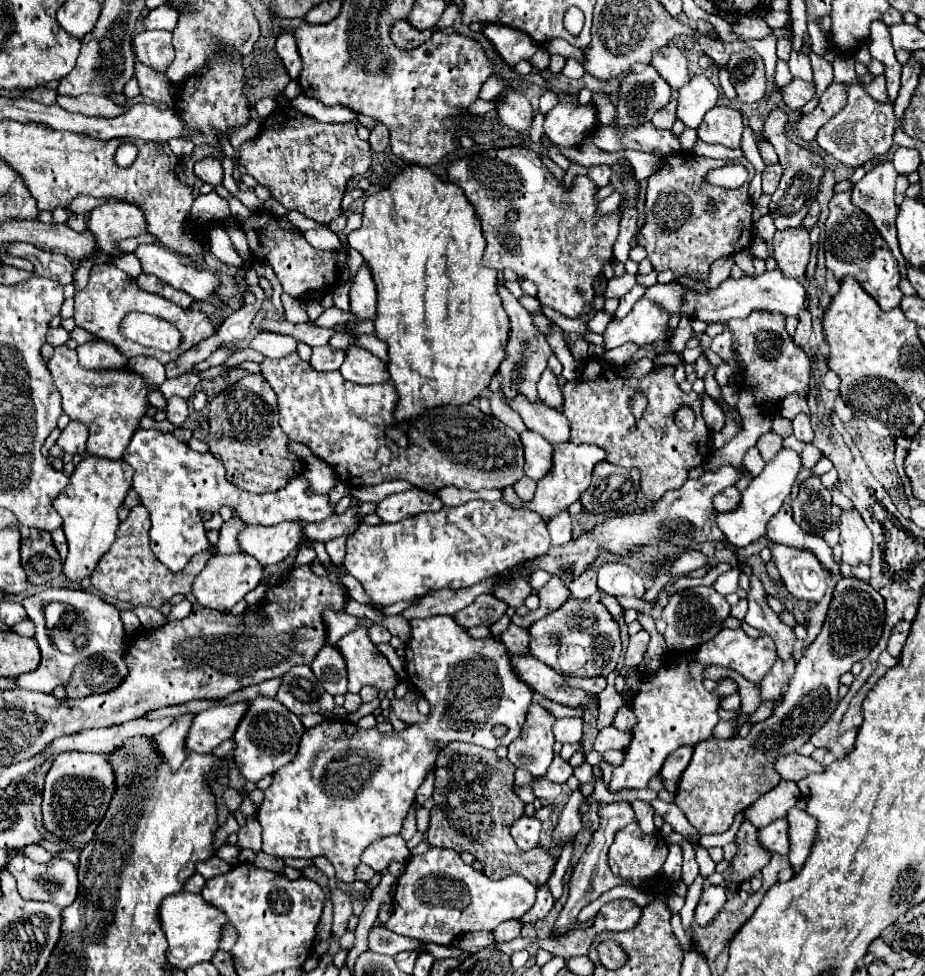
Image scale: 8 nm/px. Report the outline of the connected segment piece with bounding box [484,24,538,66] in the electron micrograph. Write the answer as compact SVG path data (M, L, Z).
M488 24L484 28L484 34L494 44L498 54L512 66L518 64L520 60L530 60L534 56L534 52L538 50L536 42L532 42L532 38L528 38L526 32L520 32L516 28Z

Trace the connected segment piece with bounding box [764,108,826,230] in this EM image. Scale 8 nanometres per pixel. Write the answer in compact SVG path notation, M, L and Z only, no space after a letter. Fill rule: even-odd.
M774 108L764 118L764 136L774 146L778 160L784 168L782 180L780 180L776 192L772 194L772 200L770 200L770 216L772 216L778 230L796 228L804 222L804 218L810 210L810 204L816 200L816 196L820 192L820 180L822 180L824 170L826 170L824 158L788 138L788 114L782 108Z

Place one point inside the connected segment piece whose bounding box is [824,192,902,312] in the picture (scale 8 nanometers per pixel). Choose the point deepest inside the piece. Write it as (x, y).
(853, 246)

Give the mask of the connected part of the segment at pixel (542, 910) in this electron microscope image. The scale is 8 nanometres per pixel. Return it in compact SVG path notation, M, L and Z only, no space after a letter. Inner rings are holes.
M544 884L538 888L538 898L536 898L536 904L532 906L532 910L528 910L528 914L524 914L524 918L520 918L522 924L534 924L542 918L546 918L546 914L552 910L554 906L554 898L552 898L552 892L550 888Z

